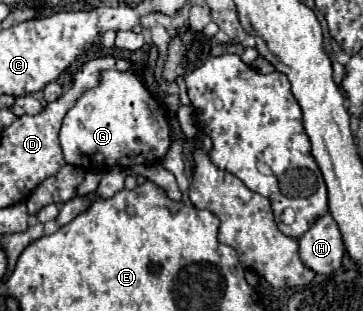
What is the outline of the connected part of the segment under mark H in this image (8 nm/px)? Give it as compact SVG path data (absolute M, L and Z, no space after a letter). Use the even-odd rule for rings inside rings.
M326 214L300 238L300 260L316 274L332 274L342 266L342 258L344 244L338 224Z

